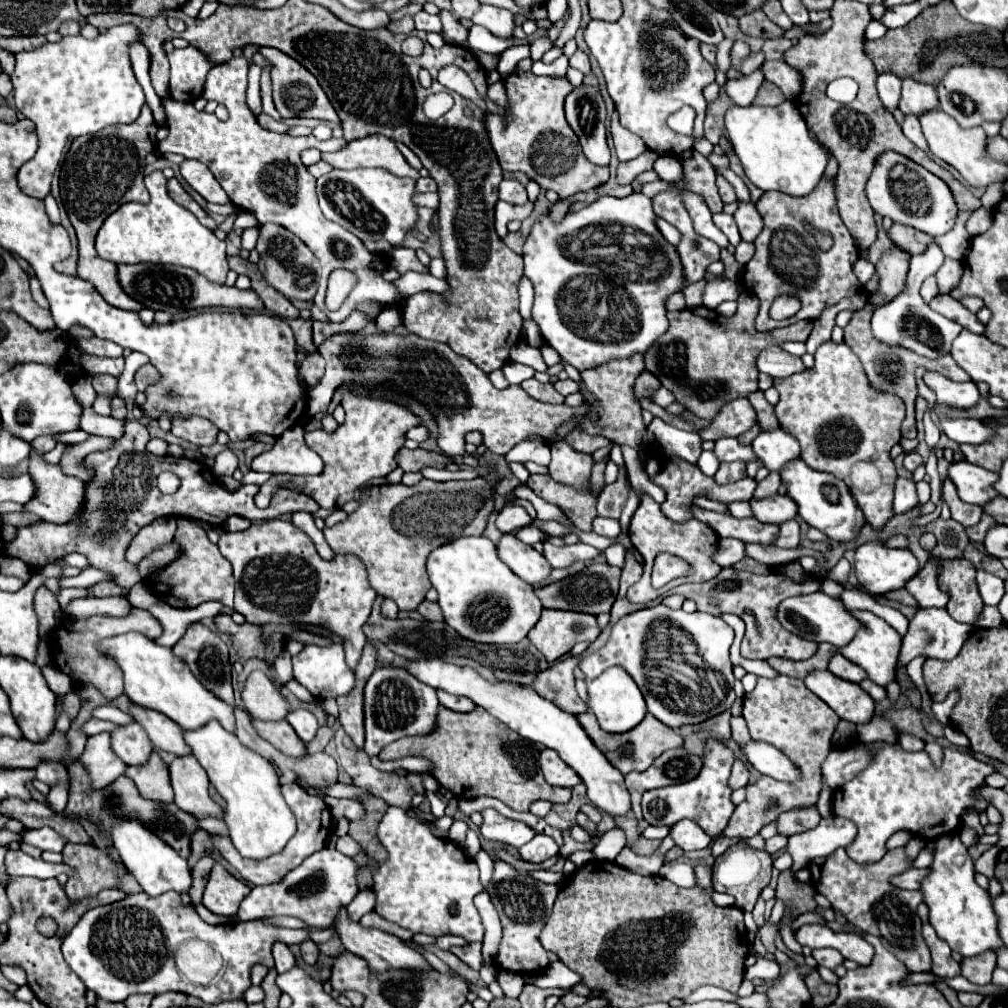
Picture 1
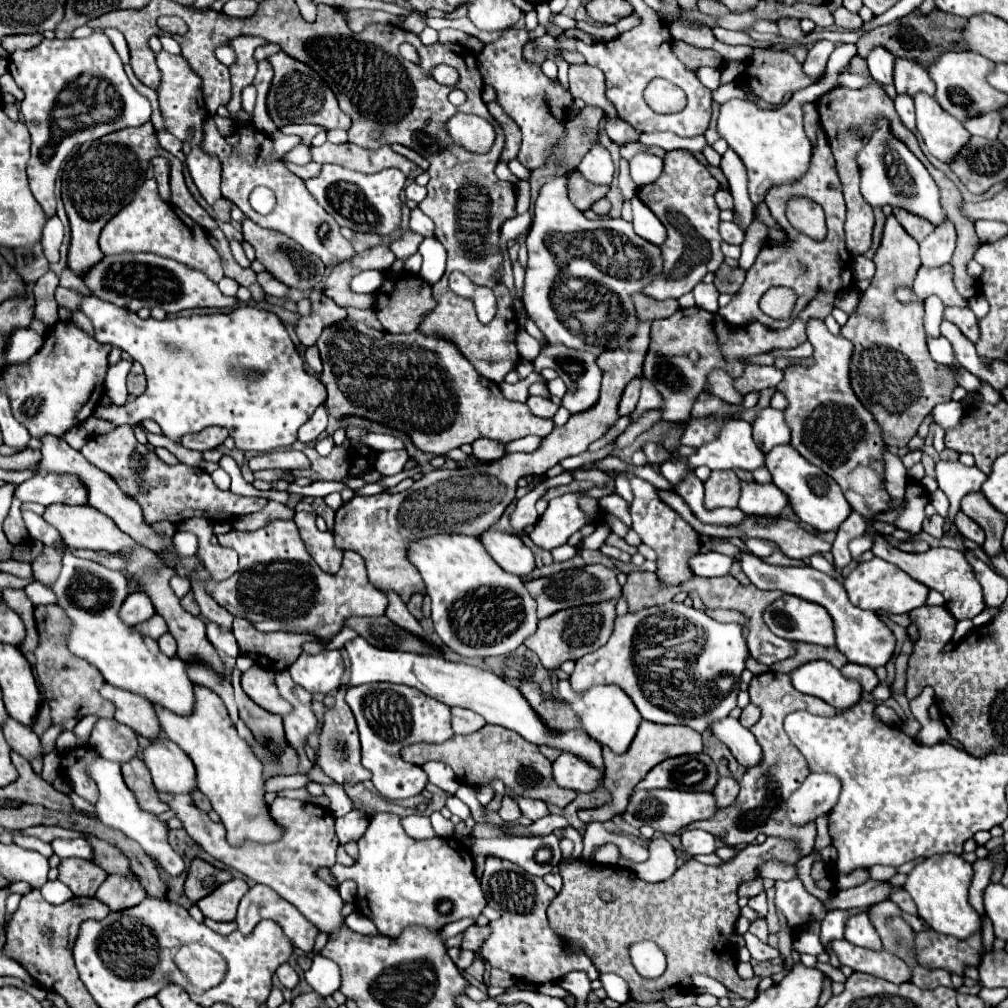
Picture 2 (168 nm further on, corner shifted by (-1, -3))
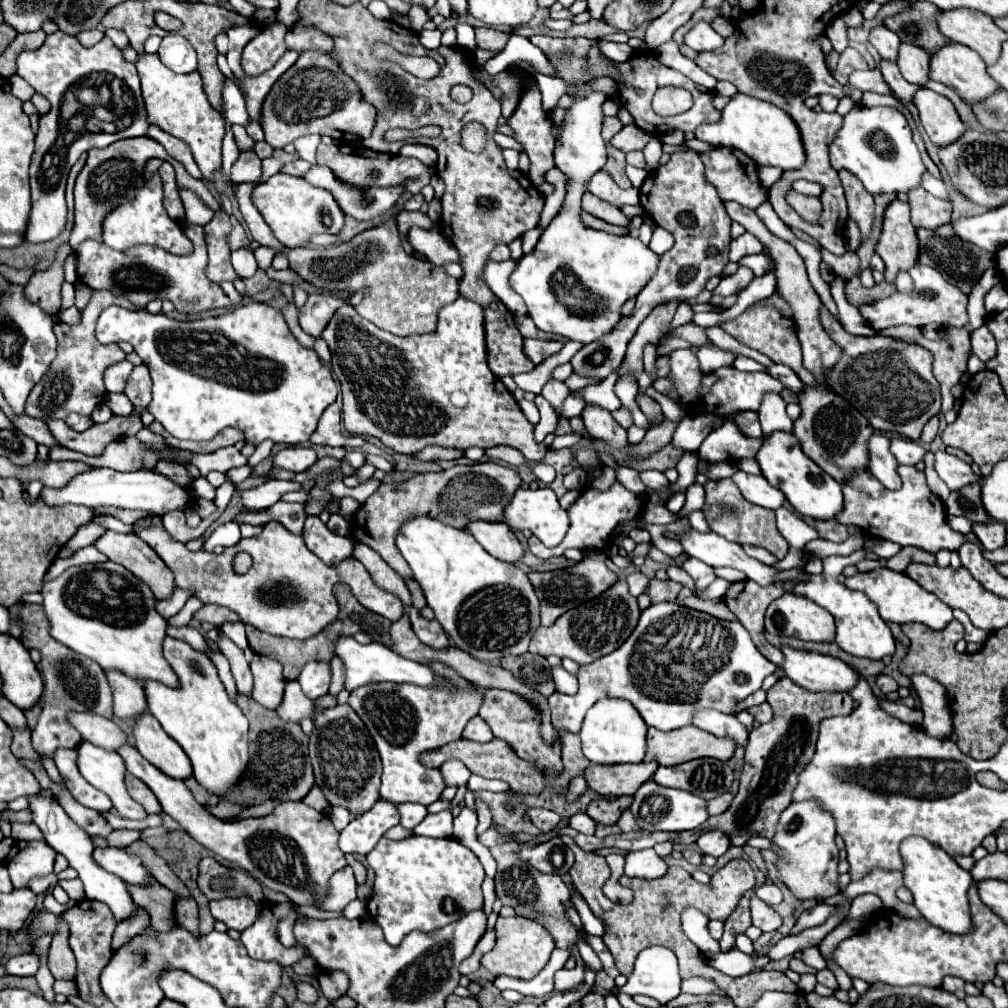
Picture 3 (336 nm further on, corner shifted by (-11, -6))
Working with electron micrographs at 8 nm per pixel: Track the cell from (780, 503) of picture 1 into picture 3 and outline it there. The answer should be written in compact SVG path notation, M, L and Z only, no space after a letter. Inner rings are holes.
M736 471L732 475L732 481L736 483L744 499L748 499L754 505L778 509L786 499L784 493L780 493L780 489L774 489L762 475L748 475L744 471Z

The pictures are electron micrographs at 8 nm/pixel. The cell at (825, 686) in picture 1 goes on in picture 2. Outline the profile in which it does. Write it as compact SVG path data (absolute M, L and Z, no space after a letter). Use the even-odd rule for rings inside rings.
M814 660L796 668L790 678L798 692L816 696L836 710L848 710L862 698L862 686L856 680L844 678L840 670L826 660Z

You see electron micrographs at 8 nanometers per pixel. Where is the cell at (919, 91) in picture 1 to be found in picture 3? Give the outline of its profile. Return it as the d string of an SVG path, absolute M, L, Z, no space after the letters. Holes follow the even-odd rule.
M902 43L898 49L898 59L896 65L902 73L902 77L908 83L922 85L928 81L928 69L930 69L930 53L924 49L918 49L910 43Z

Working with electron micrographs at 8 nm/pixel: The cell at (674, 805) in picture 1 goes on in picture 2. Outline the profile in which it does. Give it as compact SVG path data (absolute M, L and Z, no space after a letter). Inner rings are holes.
M640 790L628 802L624 820L634 828L648 824L660 832L678 832L680 828L684 828L692 822L712 818L712 814L716 814L716 810L718 808L716 808L714 792L680 792L680 790L650 790L650 792L646 792L646 790Z

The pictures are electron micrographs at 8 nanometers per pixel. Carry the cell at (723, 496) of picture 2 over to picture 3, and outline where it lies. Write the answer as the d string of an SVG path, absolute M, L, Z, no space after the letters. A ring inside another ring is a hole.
M732 479L706 481L704 491L706 491L706 503L704 503L702 511L704 511L704 517L706 517L706 521L708 521L708 525L710 525L710 529L714 533L726 537L728 541L740 543L740 545L748 543L748 545L754 545L754 547L768 549L772 555L778 557L778 561L786 557L790 545L788 545L788 541L780 533L776 535L774 511L758 507L758 505L750 505L750 501L746 501L742 497L742 493L736 489Z

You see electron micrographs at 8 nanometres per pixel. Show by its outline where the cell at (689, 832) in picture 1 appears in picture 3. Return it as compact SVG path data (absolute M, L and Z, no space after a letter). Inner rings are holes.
M706 831L698 837L696 843L704 855L712 857L720 857L730 849L730 839L722 831Z

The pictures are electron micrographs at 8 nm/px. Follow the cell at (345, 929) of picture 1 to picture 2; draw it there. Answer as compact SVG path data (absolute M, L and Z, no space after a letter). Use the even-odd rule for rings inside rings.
M160 794L160 798L170 804L170 808L176 812L176 816L184 822L184 830L216 860L224 862L226 866L238 870L240 874L248 876L250 880L258 884L270 886L278 896L294 904L320 932L332 936L336 930L344 928L344 916L342 908L344 902L336 888L328 886L320 878L314 876L314 870L320 866L334 866L336 864L336 848L338 838L334 832L334 814L328 808L306 804L292 798L278 796L270 804L272 818L286 828L284 838L274 844L254 844L246 842L240 848L234 848L226 842L226 830L222 822L212 822L206 812L194 806L190 796L170 796Z

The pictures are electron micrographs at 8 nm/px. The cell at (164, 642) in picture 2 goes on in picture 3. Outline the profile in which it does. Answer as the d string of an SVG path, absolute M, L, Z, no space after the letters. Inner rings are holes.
M172 637L164 639L164 659L170 663L174 673L178 675L178 687L166 687L162 683L142 683L146 693L148 711L160 721L162 729L186 751L192 763L194 779L206 787L214 795L224 795L230 787L238 783L238 777L244 773L248 763L248 721L240 707L228 697L214 663L208 659L206 653L192 649L186 641L178 641Z

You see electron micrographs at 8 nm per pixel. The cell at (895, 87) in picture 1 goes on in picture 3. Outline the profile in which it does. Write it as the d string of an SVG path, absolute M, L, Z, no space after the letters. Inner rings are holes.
M876 25L870 31L870 43L878 49L878 55L888 59L888 61L896 61L898 57L898 47L900 47L900 39L894 31L886 29L884 25Z

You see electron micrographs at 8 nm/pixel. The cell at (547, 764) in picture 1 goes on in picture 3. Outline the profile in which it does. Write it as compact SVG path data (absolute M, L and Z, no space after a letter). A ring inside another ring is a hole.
M642 761L636 765L590 765L586 769L586 783L600 795L634 795L658 769L658 761Z

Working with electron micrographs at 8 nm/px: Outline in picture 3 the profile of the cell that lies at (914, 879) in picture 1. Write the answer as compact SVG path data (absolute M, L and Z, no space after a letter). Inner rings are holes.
M818 903L814 909L808 909L808 911L804 911L800 917L798 917L798 921L796 921L796 925L792 927L792 931L790 931L790 935L796 935L796 933L800 933L800 931L804 931L804 929L808 929L808 927L816 927L816 925L822 925L832 913L834 913L834 909L836 907L830 907L830 905L824 905L824 903Z

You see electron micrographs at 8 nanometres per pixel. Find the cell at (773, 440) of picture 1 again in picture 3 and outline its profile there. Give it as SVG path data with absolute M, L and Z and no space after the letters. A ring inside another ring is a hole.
M766 393L758 415L764 435L770 435L772 431L792 431L792 419L786 413L786 401L780 397L780 393Z

